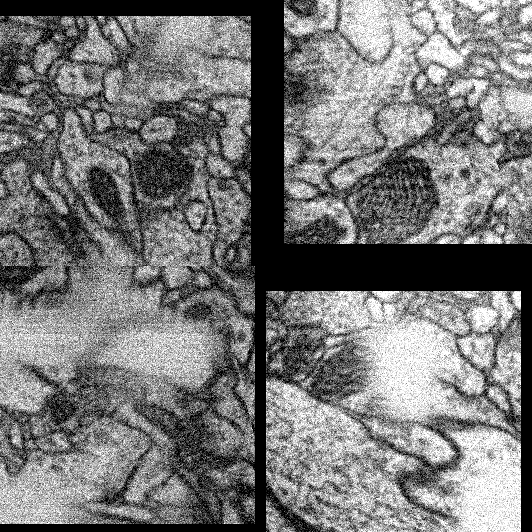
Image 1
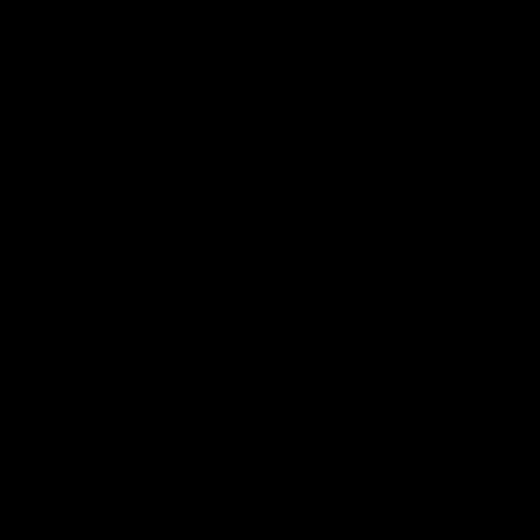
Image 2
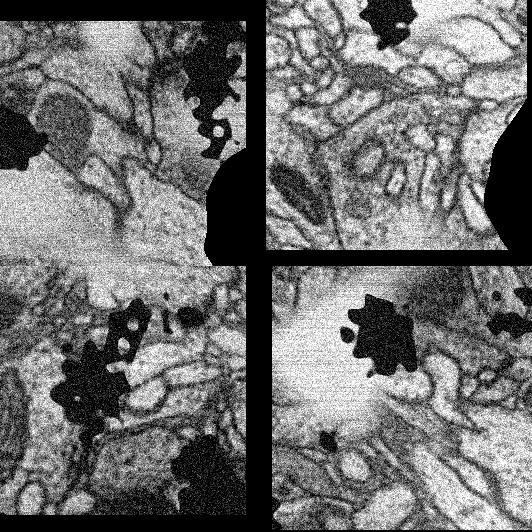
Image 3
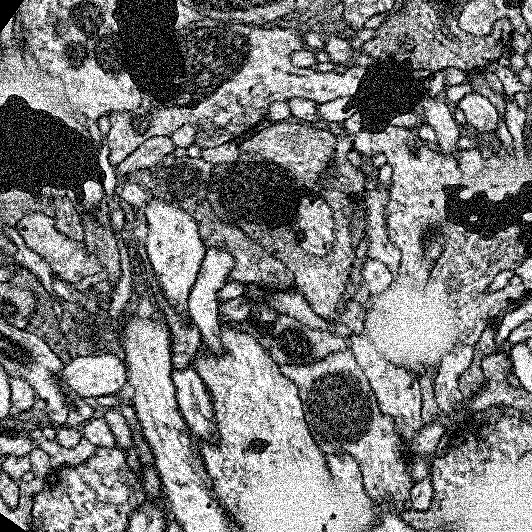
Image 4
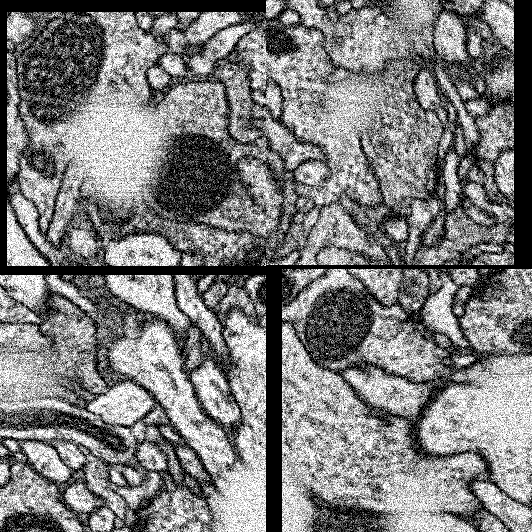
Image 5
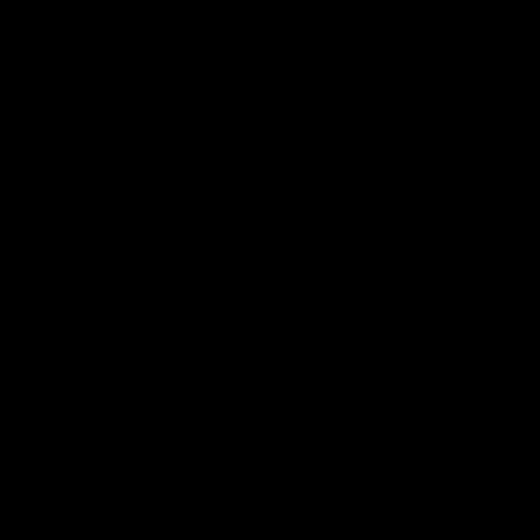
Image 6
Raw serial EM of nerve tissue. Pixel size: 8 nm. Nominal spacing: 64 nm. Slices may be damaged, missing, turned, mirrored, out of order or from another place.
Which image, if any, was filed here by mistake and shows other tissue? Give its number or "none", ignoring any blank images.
none

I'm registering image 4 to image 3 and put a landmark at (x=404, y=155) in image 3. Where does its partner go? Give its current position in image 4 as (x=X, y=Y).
(x=512, y=278)

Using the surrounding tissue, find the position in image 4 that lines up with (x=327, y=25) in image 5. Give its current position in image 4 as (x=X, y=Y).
(x=465, y=165)

